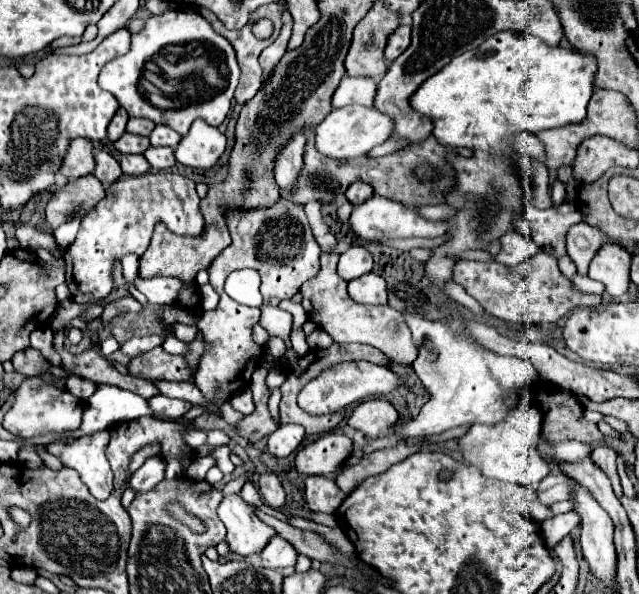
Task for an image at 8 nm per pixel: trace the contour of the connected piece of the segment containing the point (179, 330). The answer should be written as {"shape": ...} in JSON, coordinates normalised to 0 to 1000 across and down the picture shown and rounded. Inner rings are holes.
{"shape":[[[274,542],[271,545],[271,556],[274,556],[274,566],[286,576],[299,576],[305,569],[305,559],[308,559],[308,549],[290,549],[283,542]]]}

